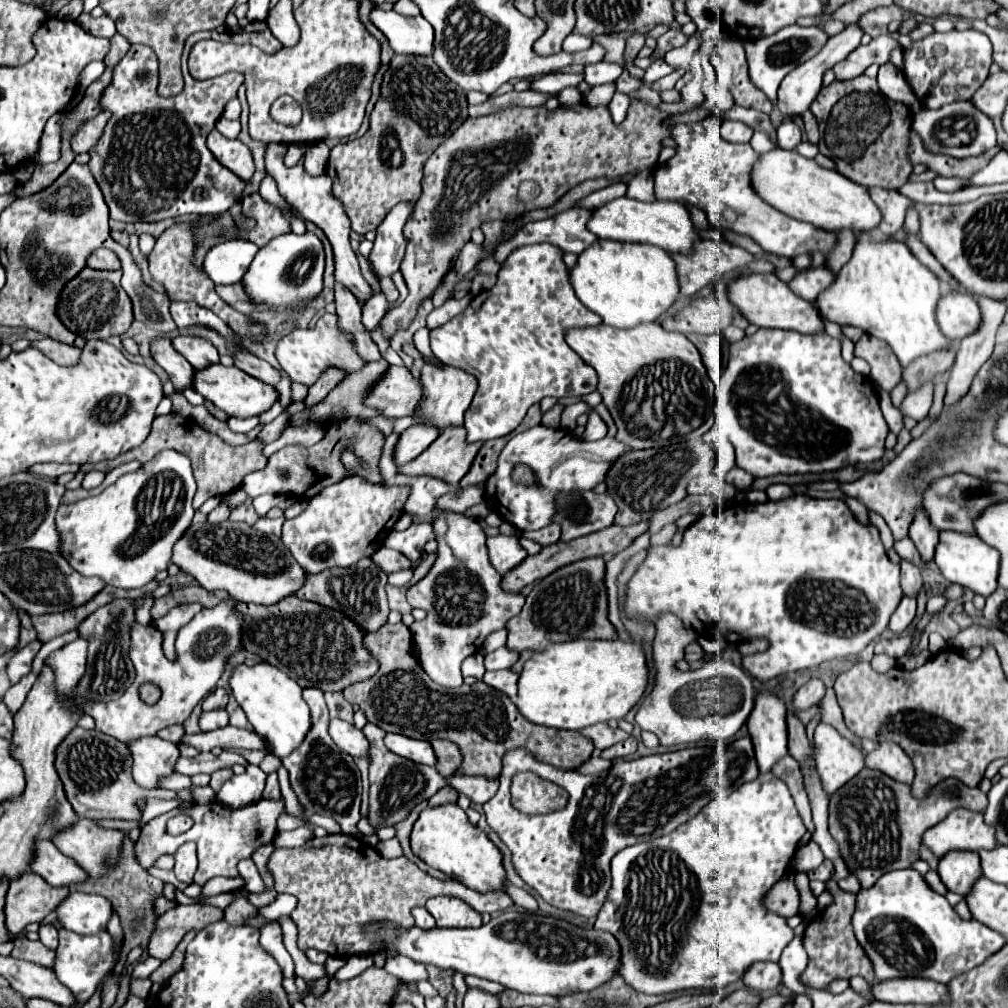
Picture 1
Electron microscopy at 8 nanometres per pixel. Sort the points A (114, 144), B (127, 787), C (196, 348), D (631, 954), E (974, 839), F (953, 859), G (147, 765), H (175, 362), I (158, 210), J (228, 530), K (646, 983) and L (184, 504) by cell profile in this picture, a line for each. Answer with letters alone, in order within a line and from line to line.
A I
B
C
D K
E
F
G
H
J
L

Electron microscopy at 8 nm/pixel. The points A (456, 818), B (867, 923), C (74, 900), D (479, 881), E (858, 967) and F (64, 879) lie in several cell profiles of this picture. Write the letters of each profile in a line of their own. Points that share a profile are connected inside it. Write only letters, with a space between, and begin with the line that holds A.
A D
B
C
E
F

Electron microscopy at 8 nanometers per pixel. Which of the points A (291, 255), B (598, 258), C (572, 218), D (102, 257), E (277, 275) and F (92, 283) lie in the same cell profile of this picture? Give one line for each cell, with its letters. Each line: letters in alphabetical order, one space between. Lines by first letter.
A E
B
C
D
F

